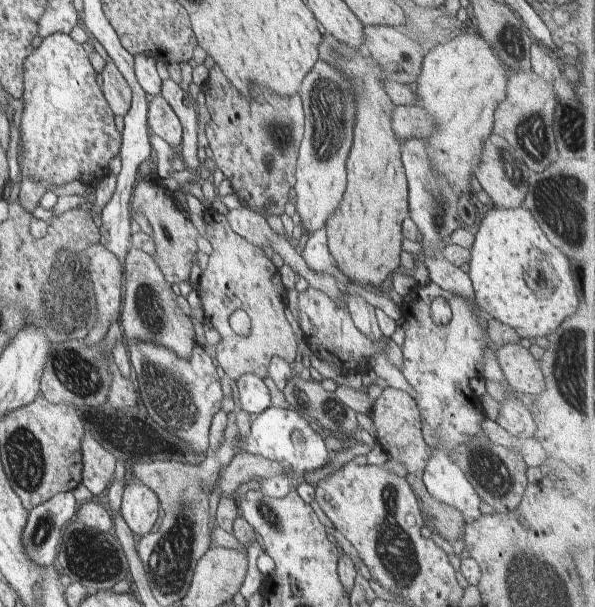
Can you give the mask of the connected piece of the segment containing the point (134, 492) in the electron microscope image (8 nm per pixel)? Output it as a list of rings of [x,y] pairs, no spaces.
[[[129,479],[123,491],[120,513],[137,538],[151,533],[159,514],[157,495],[143,483]]]

